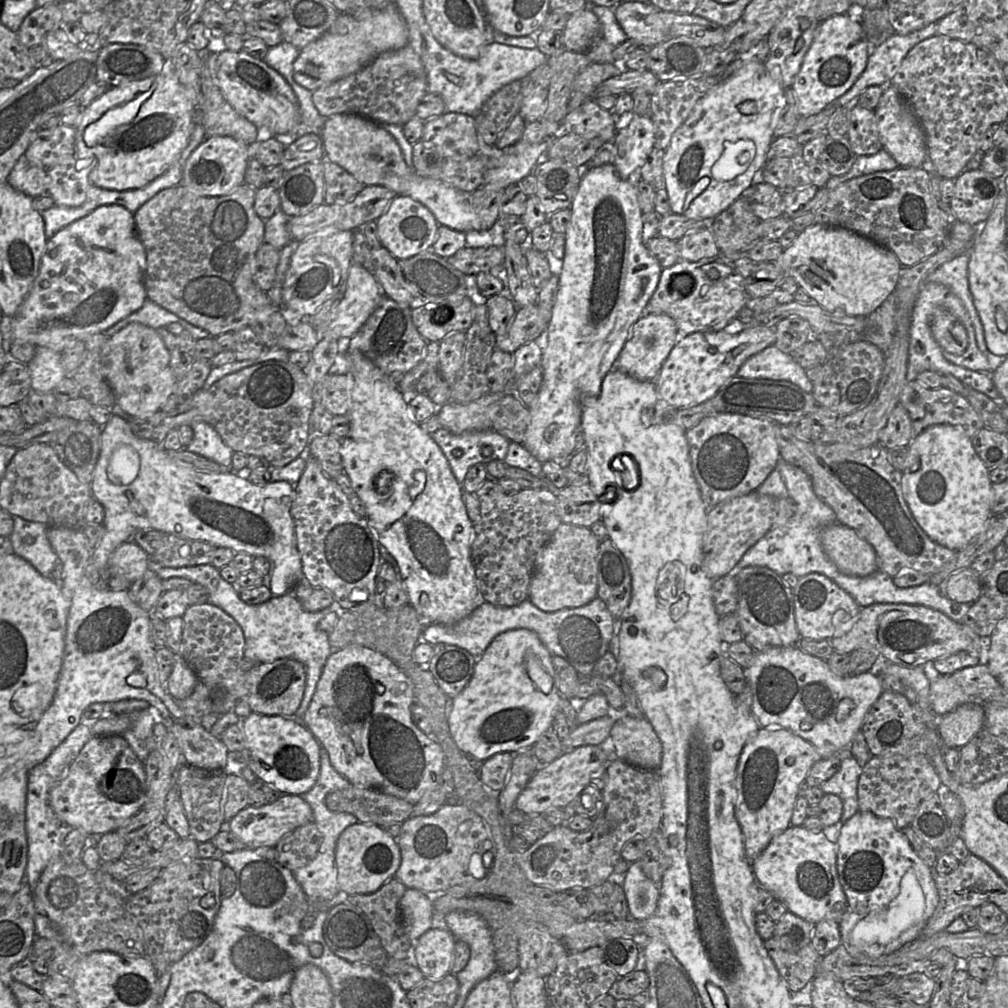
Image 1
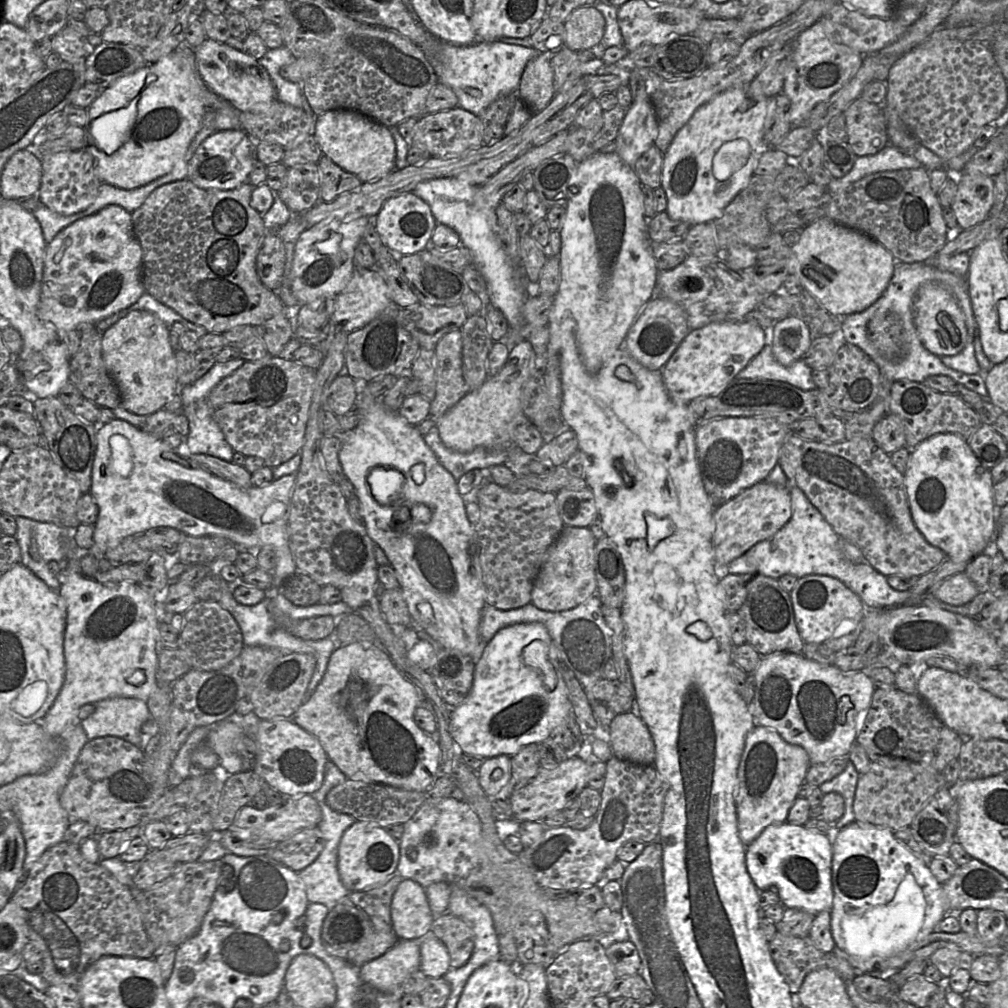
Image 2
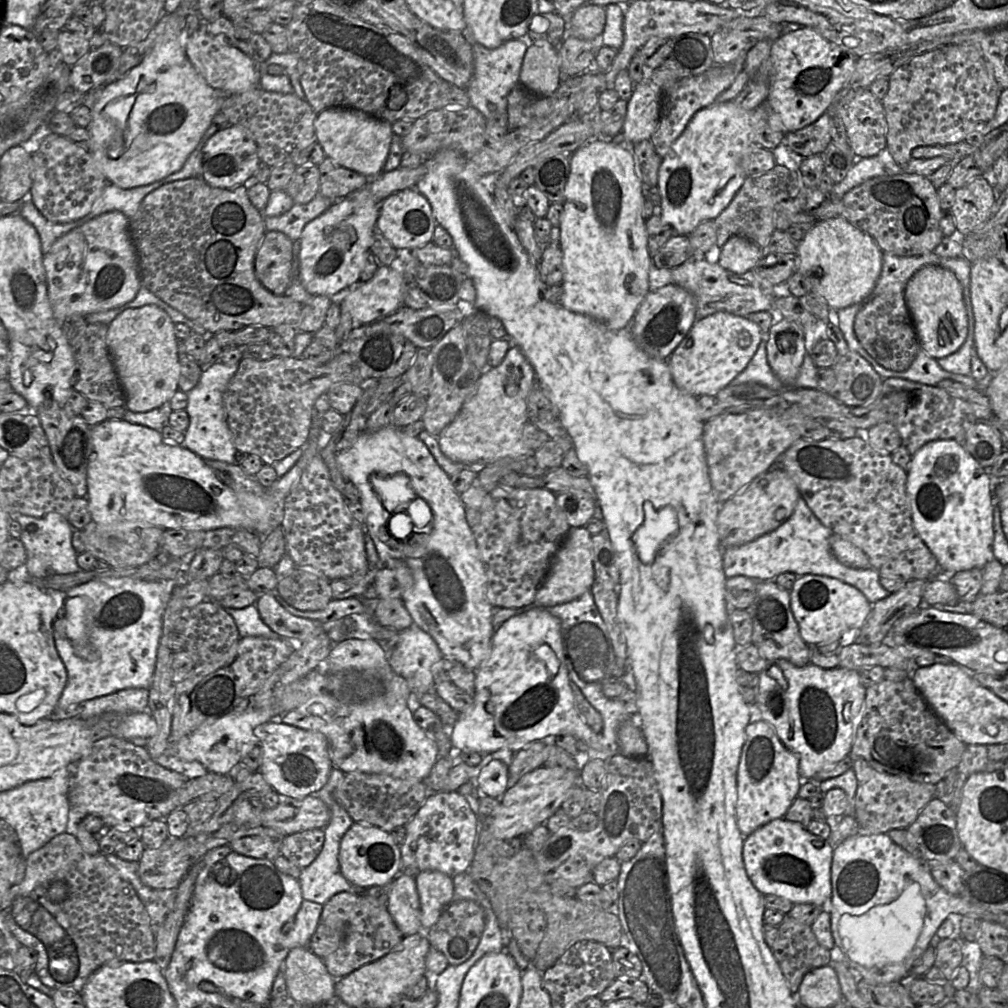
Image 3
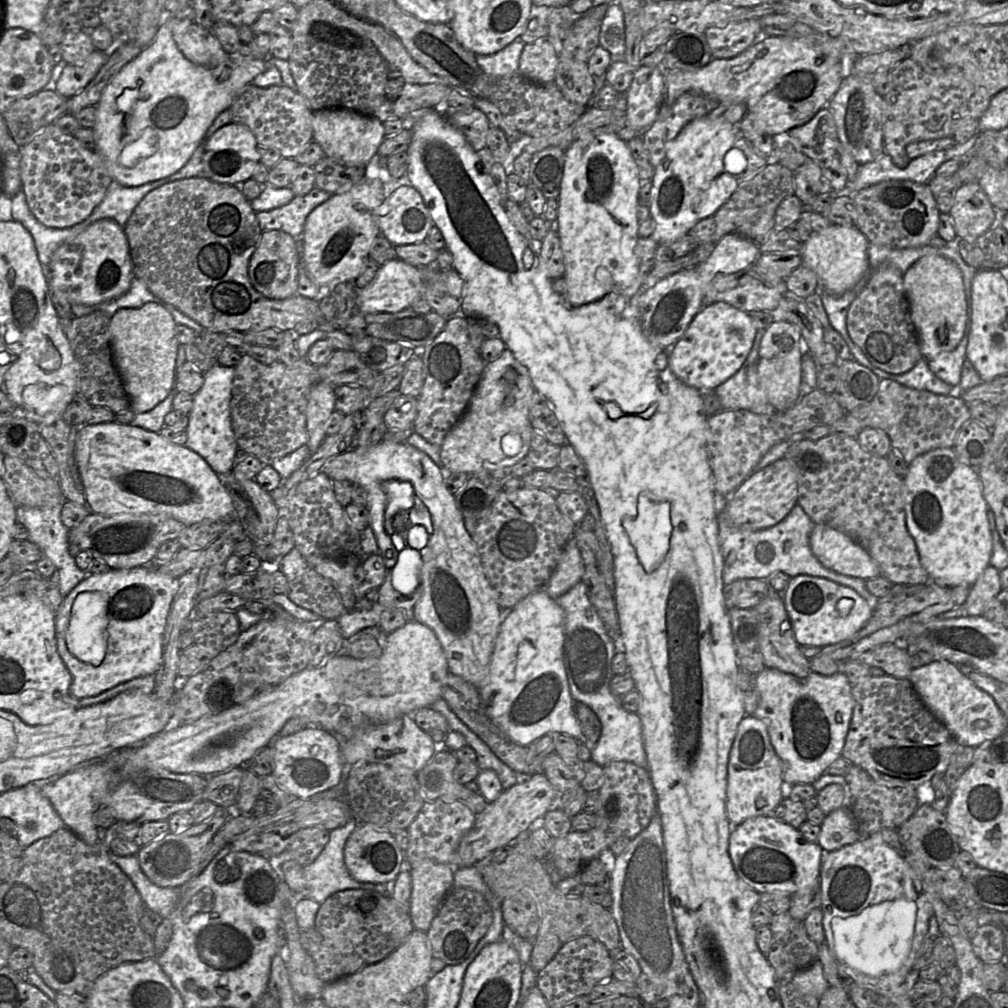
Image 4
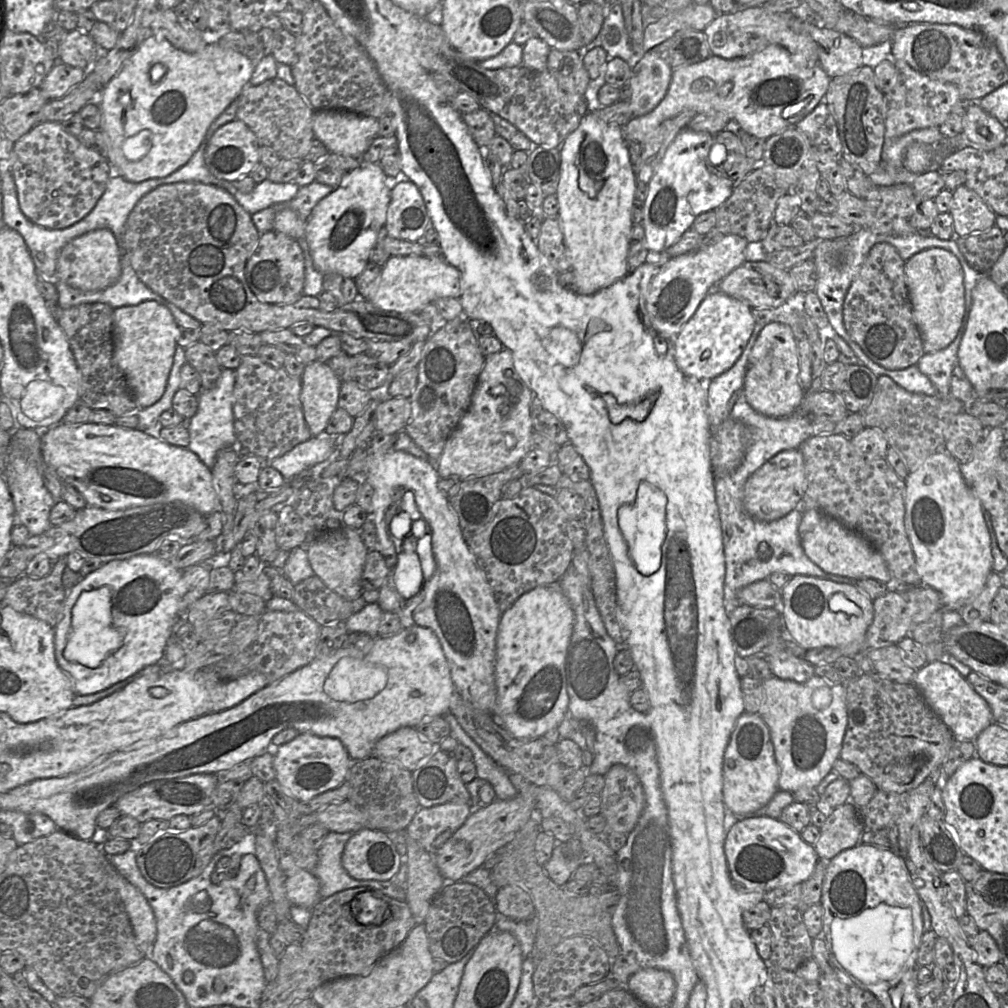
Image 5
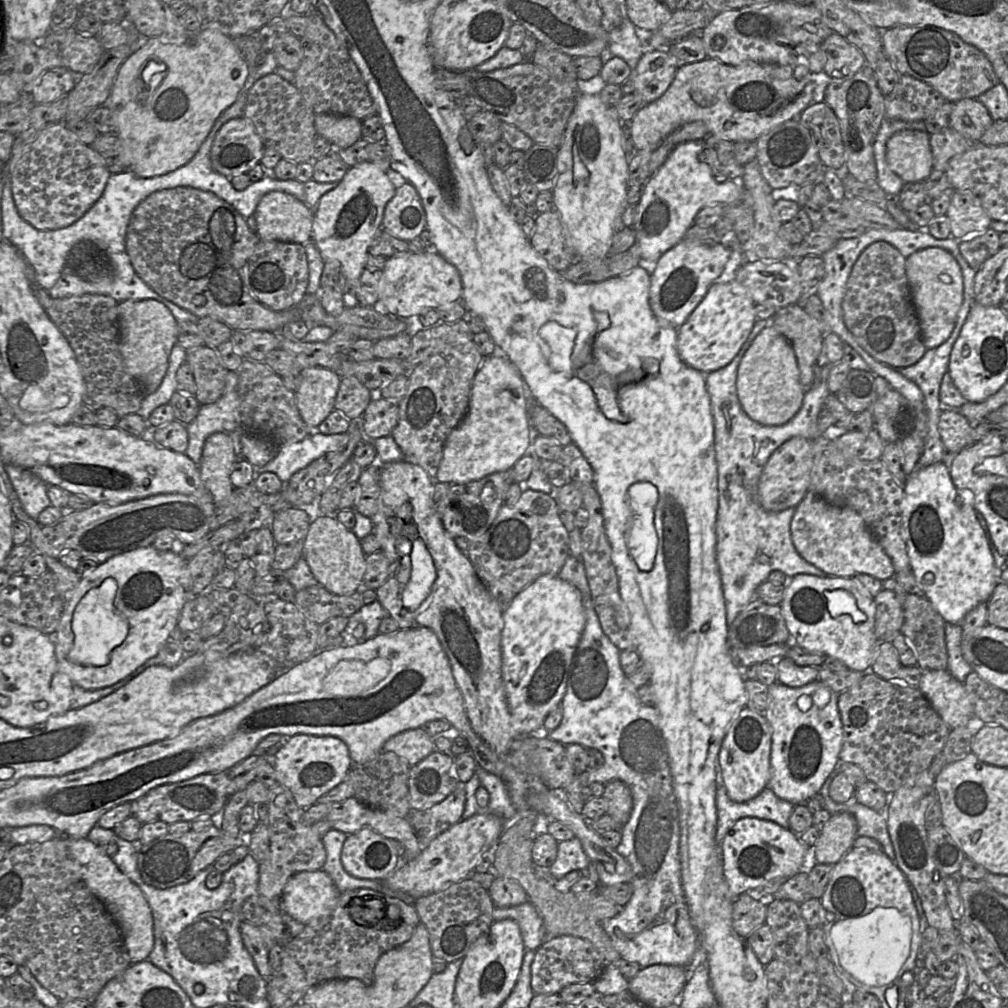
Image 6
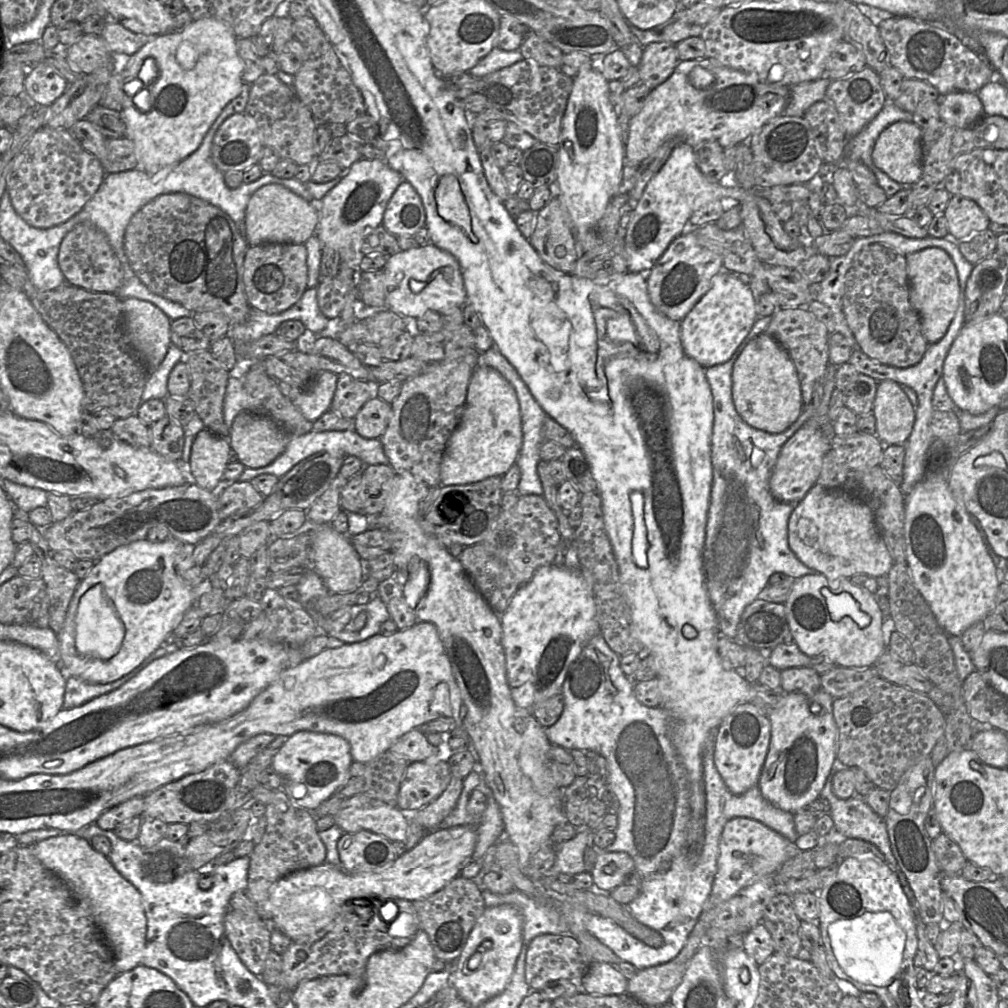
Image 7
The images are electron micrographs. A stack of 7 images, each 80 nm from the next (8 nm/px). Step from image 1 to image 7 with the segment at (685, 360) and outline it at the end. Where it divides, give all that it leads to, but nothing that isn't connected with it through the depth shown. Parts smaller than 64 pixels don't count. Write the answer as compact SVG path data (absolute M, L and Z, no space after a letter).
M723 270L712 280L710 289L681 322L681 343L687 356L703 368L728 361L757 321L755 297L741 277Z

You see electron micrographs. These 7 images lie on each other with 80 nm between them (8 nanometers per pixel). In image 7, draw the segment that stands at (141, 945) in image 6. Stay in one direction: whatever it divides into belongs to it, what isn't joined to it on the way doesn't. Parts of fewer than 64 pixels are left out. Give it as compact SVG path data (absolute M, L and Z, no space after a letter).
M61 833L41 840L33 845L33 851L42 864L56 873L70 887L74 896L89 908L113 951L118 973L124 973L141 964L147 932L141 895L114 868L108 857L96 851L88 840L75 833Z

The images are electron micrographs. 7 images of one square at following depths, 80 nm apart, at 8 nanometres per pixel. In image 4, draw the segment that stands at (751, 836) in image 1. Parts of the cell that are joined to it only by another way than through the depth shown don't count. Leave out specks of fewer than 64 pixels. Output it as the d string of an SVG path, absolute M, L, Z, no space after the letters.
M754 715L739 723L727 765L726 813L735 826L756 816L772 816L784 799L783 763L771 744L766 724Z

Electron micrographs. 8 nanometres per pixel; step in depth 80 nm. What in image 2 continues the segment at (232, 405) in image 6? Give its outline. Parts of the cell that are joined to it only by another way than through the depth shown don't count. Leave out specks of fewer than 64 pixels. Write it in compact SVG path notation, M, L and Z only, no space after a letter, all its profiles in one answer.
M237 358L227 362L216 362L212 368L196 380L194 383L181 386L179 393L182 399L182 411L189 420L189 434L184 441L184 451L187 454L207 454L232 462L234 450L227 442L224 433L219 427L218 423L212 417L210 407L208 405L207 397L210 391L225 377L231 375L240 366L244 364L245 360Z

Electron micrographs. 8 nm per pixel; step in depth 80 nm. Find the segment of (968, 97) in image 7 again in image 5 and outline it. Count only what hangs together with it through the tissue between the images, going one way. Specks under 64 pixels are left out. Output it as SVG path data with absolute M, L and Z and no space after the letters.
M973 102L966 108L962 134L972 146L992 150L1005 144L1006 127Z

